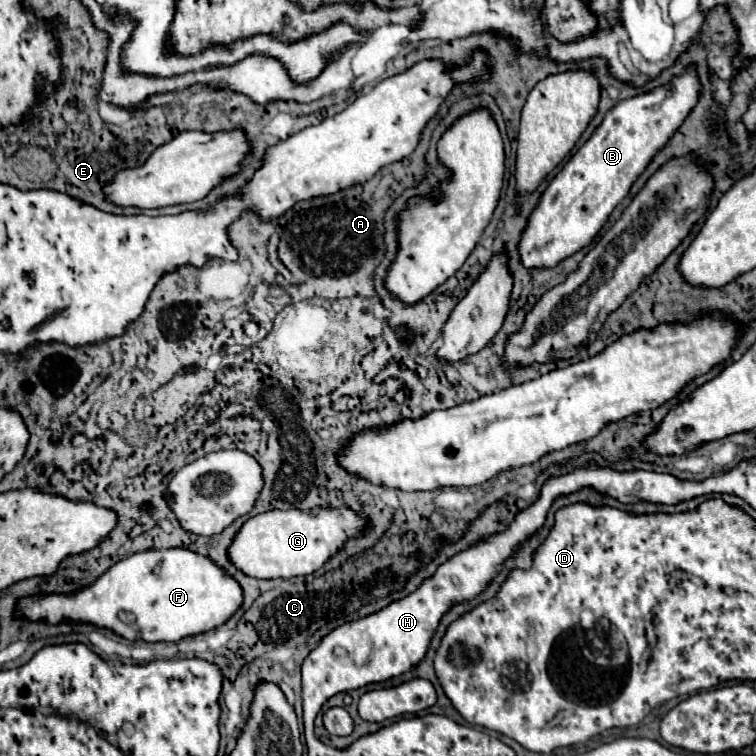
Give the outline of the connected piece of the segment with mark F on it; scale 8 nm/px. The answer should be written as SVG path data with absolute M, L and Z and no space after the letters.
M170 548L136 552L116 562L92 588L76 592L76 596L40 596L40 600L24 600L24 604L20 604L20 616L28 620L46 620L50 624L58 624L66 618L90 622L110 628L128 640L178 642L224 624L242 602L244 592L240 582L212 558L186 548Z

